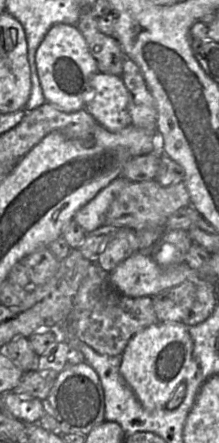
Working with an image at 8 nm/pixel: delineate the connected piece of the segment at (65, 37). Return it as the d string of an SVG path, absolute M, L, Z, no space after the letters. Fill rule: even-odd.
M65 23L53 25L35 55L37 72L46 102L64 112L76 112L89 102L90 79L98 72L98 65L77 26Z

